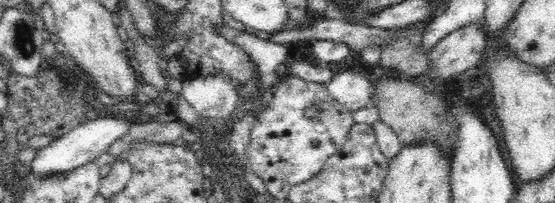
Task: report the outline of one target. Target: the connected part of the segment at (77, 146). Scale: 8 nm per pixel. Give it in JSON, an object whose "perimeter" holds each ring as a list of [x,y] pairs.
{"perimeter":[[[100,116],[84,120],[70,132],[59,139],[54,138],[51,144],[38,151],[36,158],[31,162],[31,172],[38,178],[46,178],[50,174],[68,174],[78,168],[94,162],[94,160],[108,151],[111,144],[124,136],[132,122],[127,119],[118,119],[114,116]]]}

